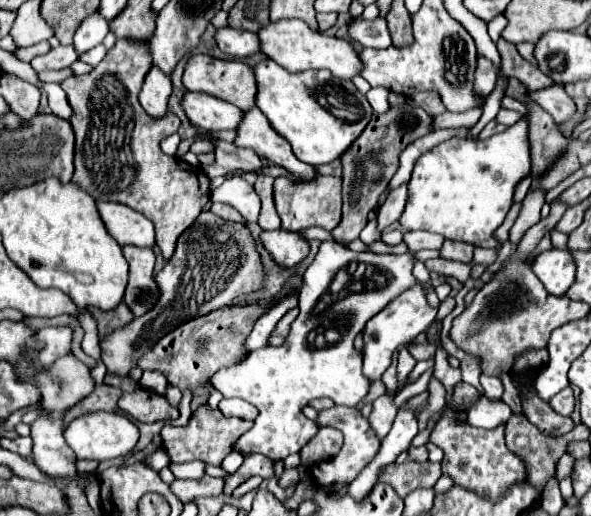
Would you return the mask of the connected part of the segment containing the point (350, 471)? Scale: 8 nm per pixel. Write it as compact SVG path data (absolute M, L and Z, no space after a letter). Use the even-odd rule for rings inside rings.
M335 405L333 409L321 411L317 423L319 425L335 425L337 429L341 429L343 435L345 435L345 443L341 447L341 453L331 457L329 461L323 461L323 463L317 463L317 465L311 467L311 475L313 475L315 483L321 485L321 487L323 485L327 487L327 485L333 485L333 483L351 483L363 471L363 467L375 457L375 453L379 451L379 439L371 431L369 421L363 419L353 407L339 407L339 405Z

